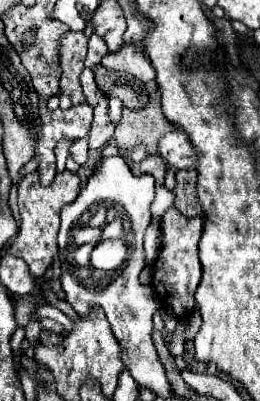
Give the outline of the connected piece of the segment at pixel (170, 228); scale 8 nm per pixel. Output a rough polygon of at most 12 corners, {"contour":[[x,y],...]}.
{"contour":[[169,208],[153,286],[177,318],[195,306],[203,218]]}

